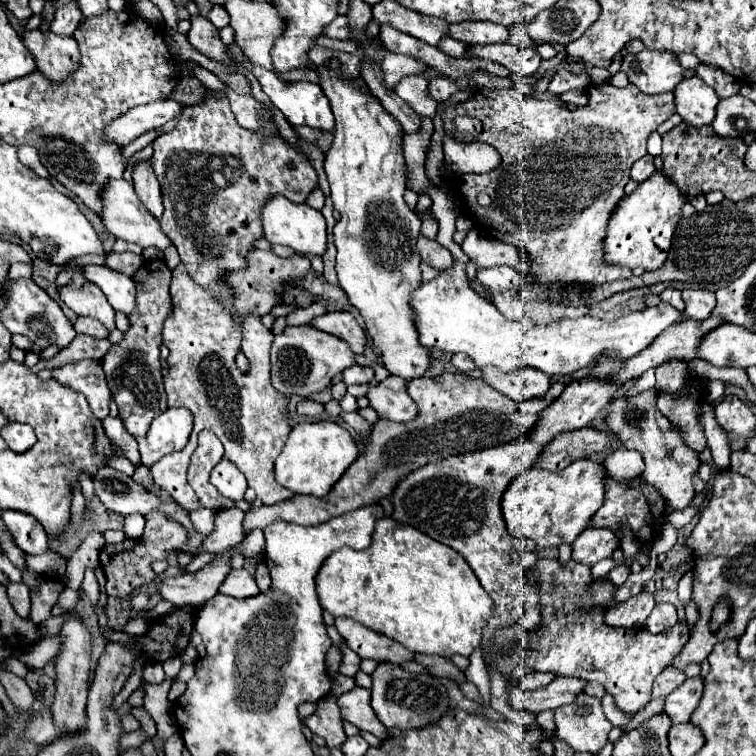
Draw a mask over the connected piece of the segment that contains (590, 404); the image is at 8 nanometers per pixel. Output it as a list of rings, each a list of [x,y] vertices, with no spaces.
[[[709,316],[707,320],[681,320],[679,324],[673,324],[671,328],[661,332],[651,348],[645,348],[643,352],[625,360],[625,366],[619,368],[619,372],[615,372],[611,380],[595,380],[595,376],[587,376],[583,380],[569,382],[563,394],[541,412],[535,430],[525,440],[485,448],[479,452],[449,456],[441,462],[427,464],[411,472],[411,476],[397,484],[393,492],[393,520],[415,526],[437,542],[443,542],[457,550],[473,568],[485,592],[493,598],[495,612],[483,634],[485,648],[491,644],[493,630],[517,622],[525,609],[525,602],[521,598],[523,568],[519,564],[521,552],[525,550],[525,540],[517,540],[515,536],[507,534],[501,516],[501,496],[511,480],[529,470],[539,458],[543,446],[549,444],[557,434],[583,428],[593,418],[597,418],[601,410],[607,408],[607,404],[613,400],[613,394],[627,382],[637,380],[643,372],[647,372],[649,368],[657,368],[665,360],[695,360],[695,352],[699,352],[699,336],[705,336],[707,332],[711,332],[711,328],[717,328],[725,322],[727,320],[719,320],[717,316]]]

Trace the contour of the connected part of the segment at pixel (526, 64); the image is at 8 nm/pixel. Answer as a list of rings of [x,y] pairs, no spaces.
[[[487,44],[487,46],[471,46],[465,54],[467,58],[489,58],[497,64],[503,64],[511,72],[519,76],[531,76],[537,72],[541,56],[537,54],[535,46],[519,48],[515,44]]]

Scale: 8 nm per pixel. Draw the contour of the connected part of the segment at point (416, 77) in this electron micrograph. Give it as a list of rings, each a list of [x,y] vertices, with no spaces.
[[[411,74],[405,76],[397,88],[395,94],[401,96],[403,100],[407,100],[407,104],[411,108],[415,108],[415,112],[423,118],[423,116],[431,116],[434,118],[438,103],[433,100],[428,94],[428,80],[421,74]]]

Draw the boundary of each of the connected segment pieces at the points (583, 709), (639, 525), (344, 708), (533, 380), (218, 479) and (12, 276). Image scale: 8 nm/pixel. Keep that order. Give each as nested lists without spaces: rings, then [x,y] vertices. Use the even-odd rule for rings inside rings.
[[[579,694],[567,706],[555,708],[557,736],[577,752],[597,754],[613,728],[601,710],[601,700],[595,696]]]
[[[605,476],[605,502],[599,508],[599,512],[595,512],[589,526],[613,530],[619,536],[619,540],[623,536],[623,528],[627,526],[639,542],[653,542],[657,538],[657,534],[661,532],[661,526],[665,524],[665,508],[667,508],[667,504],[665,504],[663,496],[659,496],[659,490],[653,484],[643,482],[643,478],[617,482],[617,480]]]
[[[355,686],[353,690],[341,694],[337,698],[337,704],[341,708],[341,718],[345,722],[351,722],[359,730],[371,732],[377,738],[385,740],[387,738],[387,728],[375,716],[369,700],[371,700],[371,692],[367,688],[359,688],[359,686]]]
[[[487,366],[481,370],[481,378],[491,388],[495,388],[497,392],[501,392],[517,402],[541,398],[547,394],[547,390],[551,386],[551,376],[547,376],[545,372],[539,372],[535,368],[521,368],[511,374],[505,374],[493,366]]]
[[[223,458],[213,470],[211,470],[211,484],[227,498],[231,500],[243,500],[243,494],[247,490],[247,480],[243,472],[231,464],[227,458]]]
[[[11,264],[11,270],[9,270],[9,276],[7,280],[9,282],[15,282],[17,278],[31,278],[31,266],[29,264]]]

